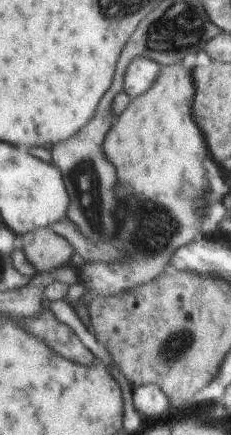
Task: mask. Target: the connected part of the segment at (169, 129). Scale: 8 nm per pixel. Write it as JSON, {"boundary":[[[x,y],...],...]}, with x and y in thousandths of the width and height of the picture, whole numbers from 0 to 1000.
{"boundary":[[[784,145],[701,149],[684,179],[641,211],[580,225],[563,248],[502,269],[459,313],[459,363],[502,377],[519,418],[580,423],[589,437],[554,451],[563,487],[537,497],[528,533],[502,538],[502,554],[528,559],[545,579],[545,602],[377,602],[342,616],[351,651],[372,662],[359,690],[377,708],[424,685],[519,680],[545,667],[701,639],[719,611],[749,609],[753,579],[831,556],[866,533],[866,497],[848,483],[874,474],[866,451],[909,437],[909,414],[883,382],[900,326],[835,267],[853,218],[835,161]]]}

